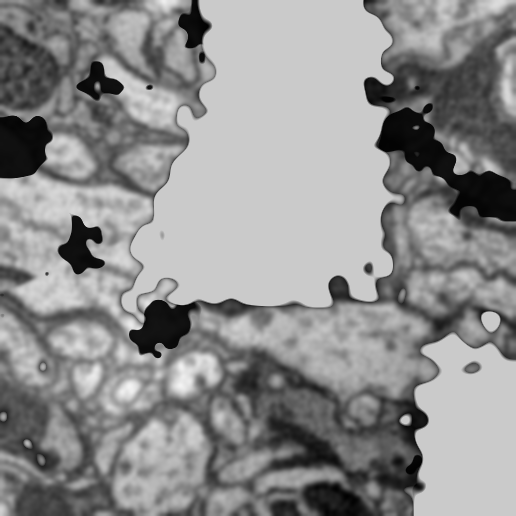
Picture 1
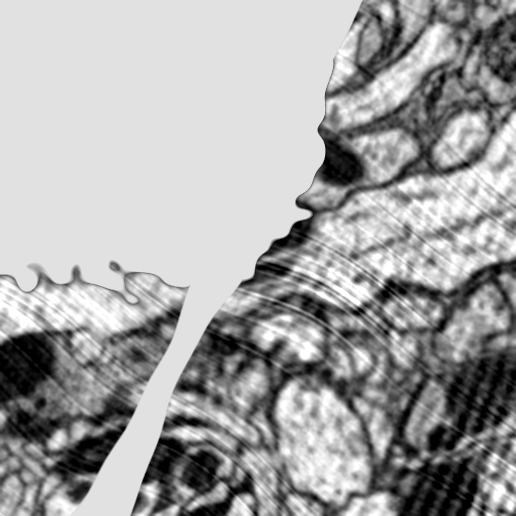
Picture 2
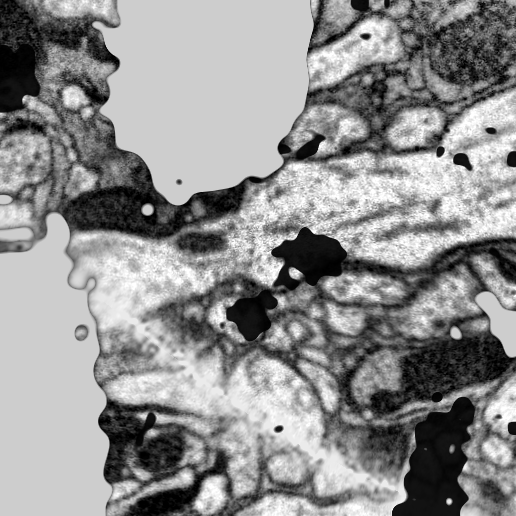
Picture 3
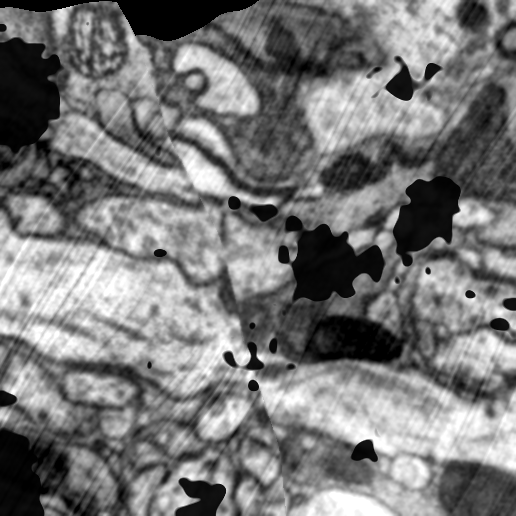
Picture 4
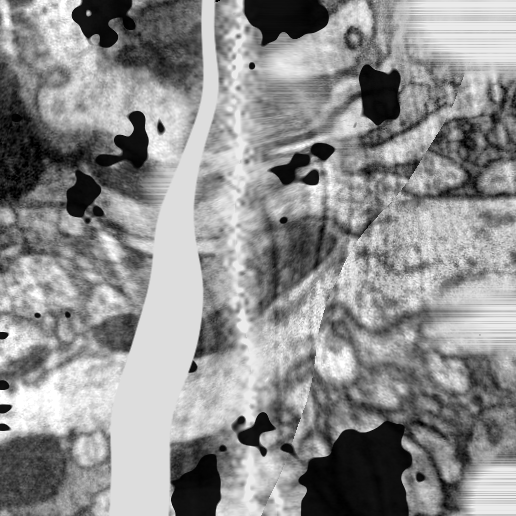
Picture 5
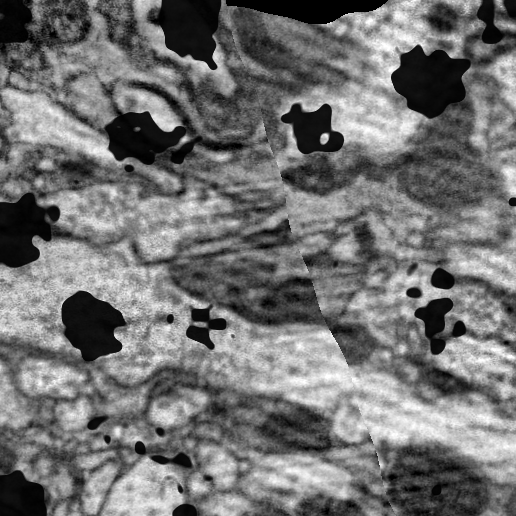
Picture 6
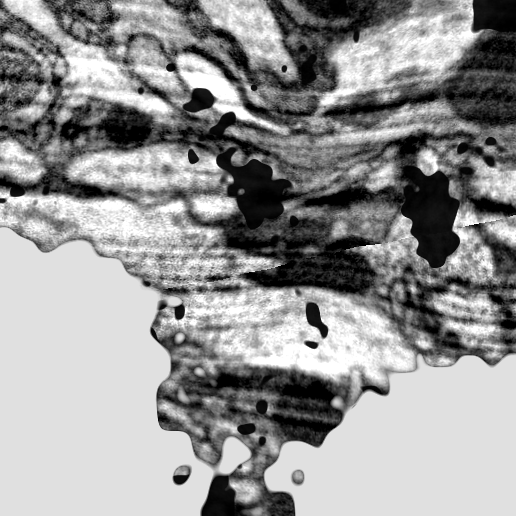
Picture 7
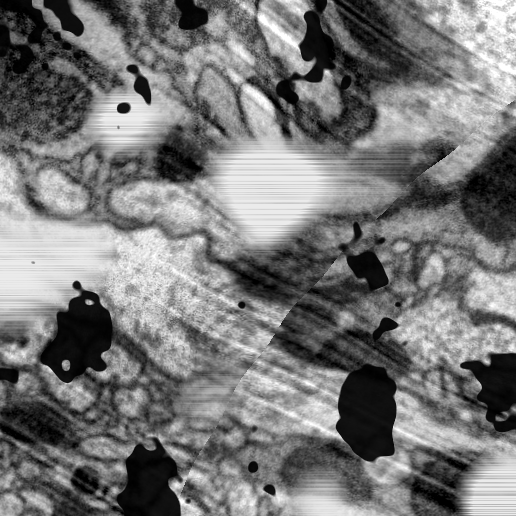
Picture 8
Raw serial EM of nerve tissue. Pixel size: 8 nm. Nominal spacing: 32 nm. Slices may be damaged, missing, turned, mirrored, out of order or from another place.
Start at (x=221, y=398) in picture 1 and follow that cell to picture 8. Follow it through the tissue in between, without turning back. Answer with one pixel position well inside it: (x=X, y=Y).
(x=241, y=499)

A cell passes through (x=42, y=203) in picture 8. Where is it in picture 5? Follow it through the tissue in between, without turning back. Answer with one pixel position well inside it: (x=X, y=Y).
(x=502, y=177)

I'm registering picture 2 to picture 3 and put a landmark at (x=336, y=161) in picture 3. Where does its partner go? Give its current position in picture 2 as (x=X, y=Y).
(x=394, y=188)

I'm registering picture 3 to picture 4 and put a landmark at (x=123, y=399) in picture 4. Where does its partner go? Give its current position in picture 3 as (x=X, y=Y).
(x=338, y=295)

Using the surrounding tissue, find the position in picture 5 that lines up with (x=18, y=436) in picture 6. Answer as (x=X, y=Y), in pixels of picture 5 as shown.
(x=512, y=399)

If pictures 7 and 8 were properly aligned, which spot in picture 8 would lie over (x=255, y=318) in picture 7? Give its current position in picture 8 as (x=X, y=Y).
(x=288, y=391)

